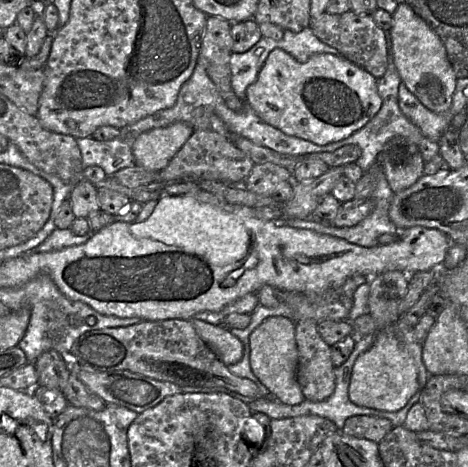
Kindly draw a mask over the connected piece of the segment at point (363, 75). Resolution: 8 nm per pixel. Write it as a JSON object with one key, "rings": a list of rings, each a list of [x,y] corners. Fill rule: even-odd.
{"rings":[[[278,48],[269,53],[257,76],[257,79],[248,86],[245,101],[253,108],[258,117],[260,117],[265,123],[279,129],[287,135],[296,136],[311,141],[317,145],[326,145],[328,143],[341,141],[342,139],[347,138],[365,126],[376,115],[382,106],[382,99],[377,92],[377,79],[369,72],[350,62],[343,56],[332,55],[329,53],[319,53],[313,55],[307,62],[300,63],[286,51]]]}

